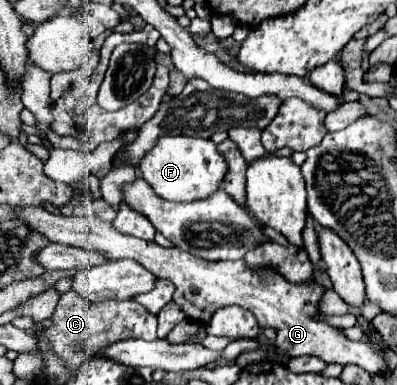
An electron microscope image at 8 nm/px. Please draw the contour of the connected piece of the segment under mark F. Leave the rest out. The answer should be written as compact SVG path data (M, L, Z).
M165 135L143 157L139 169L143 179L151 185L155 195L159 195L161 199L195 201L195 199L207 199L215 191L219 191L219 185L227 173L227 163L217 153L217 145L209 139L187 137L187 135L179 135L179 137Z

